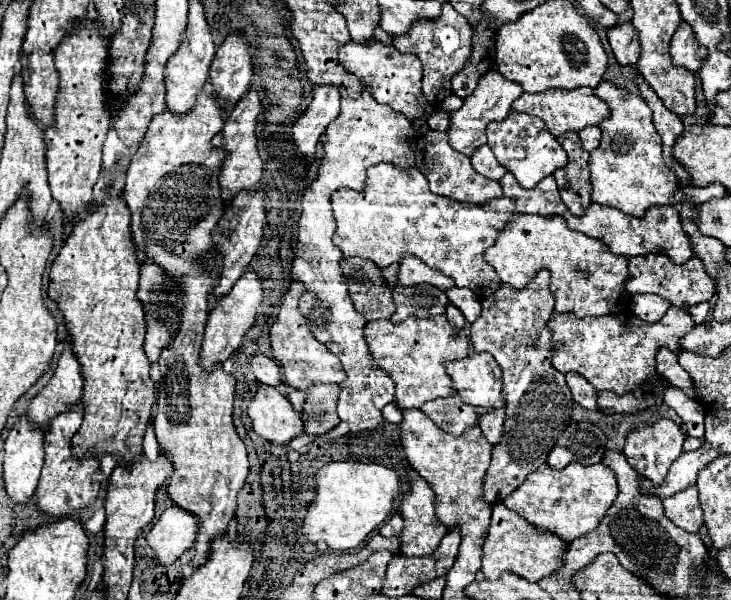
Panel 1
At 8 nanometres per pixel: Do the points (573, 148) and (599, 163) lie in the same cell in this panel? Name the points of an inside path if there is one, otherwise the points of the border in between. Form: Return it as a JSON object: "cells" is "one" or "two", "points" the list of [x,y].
{"cells":"two","points":[[590,153],[589,169],[591,172],[591,183],[593,188],[591,195],[591,203]]}

